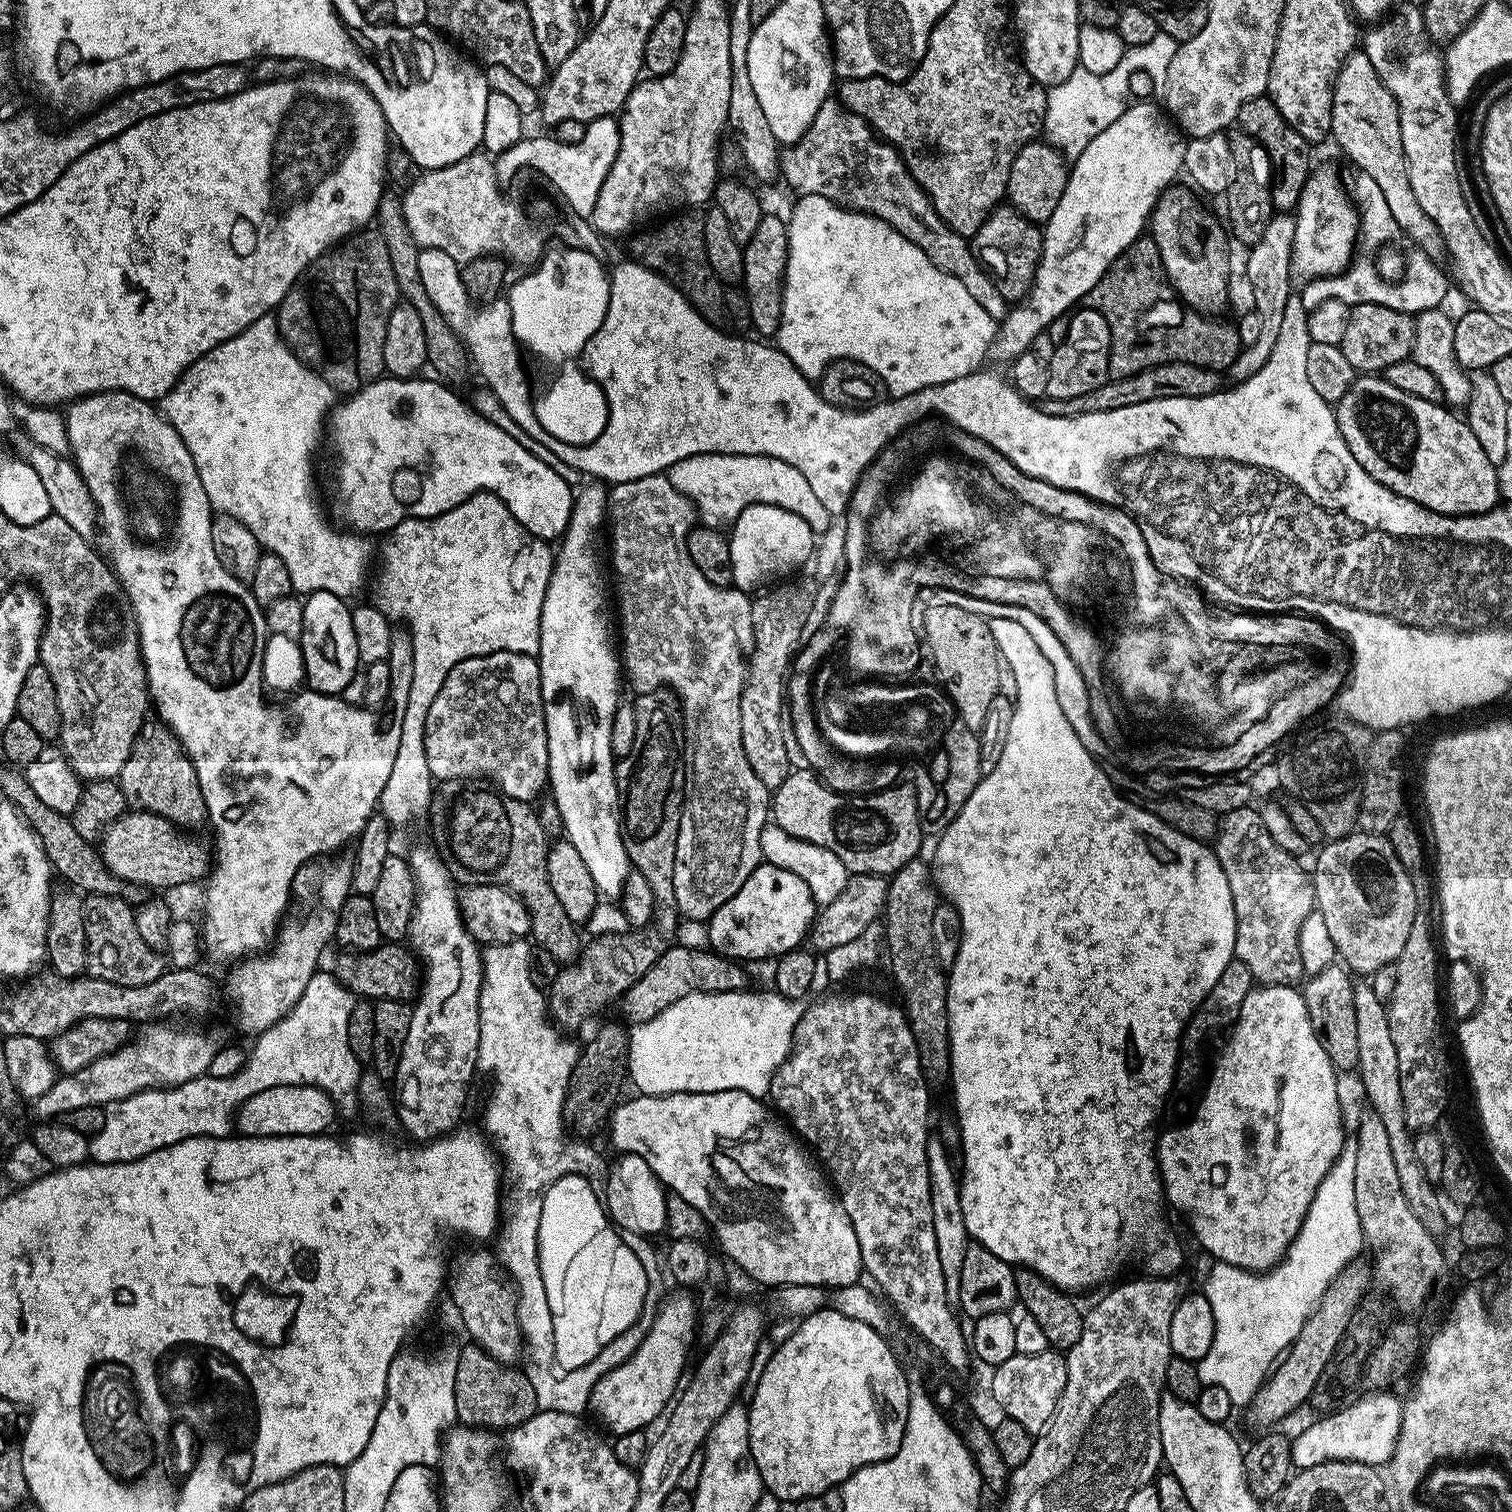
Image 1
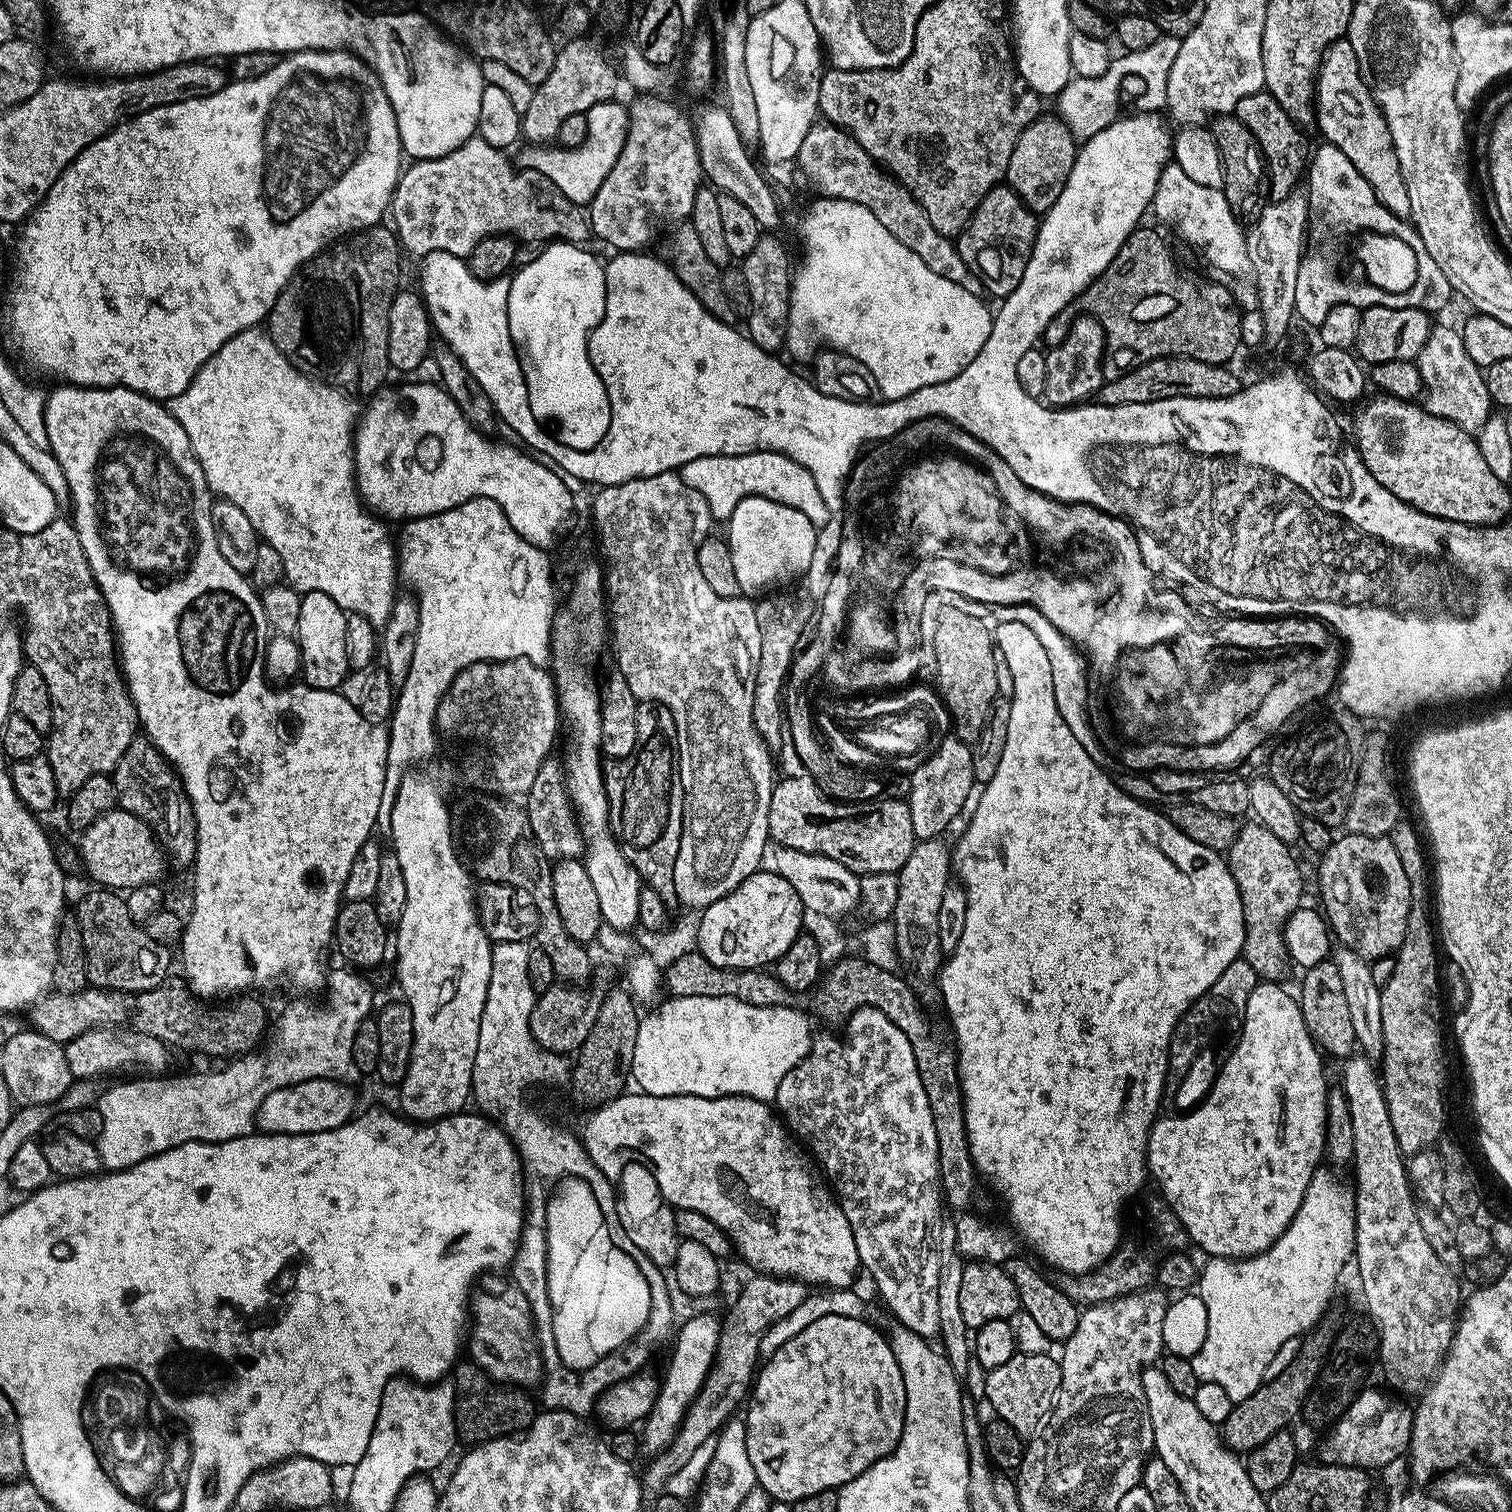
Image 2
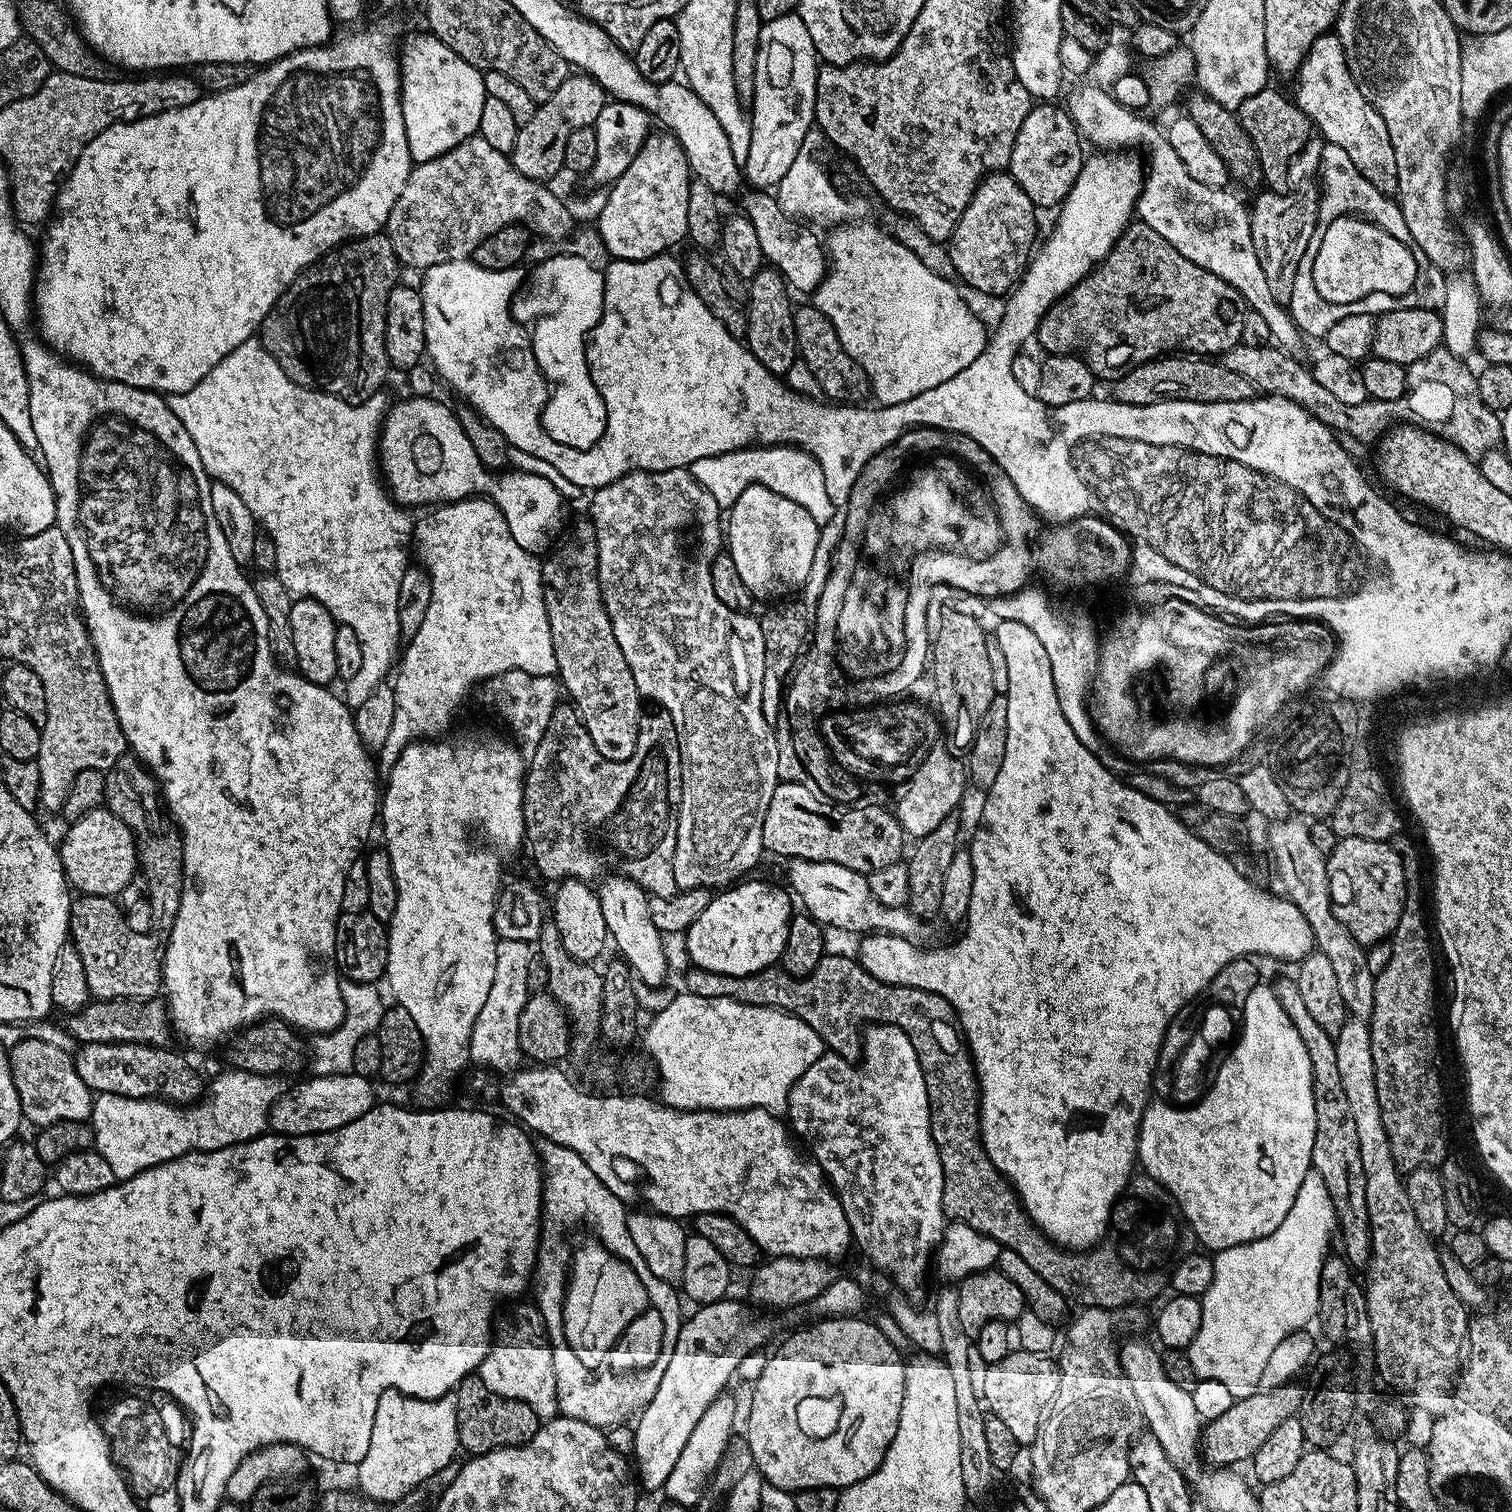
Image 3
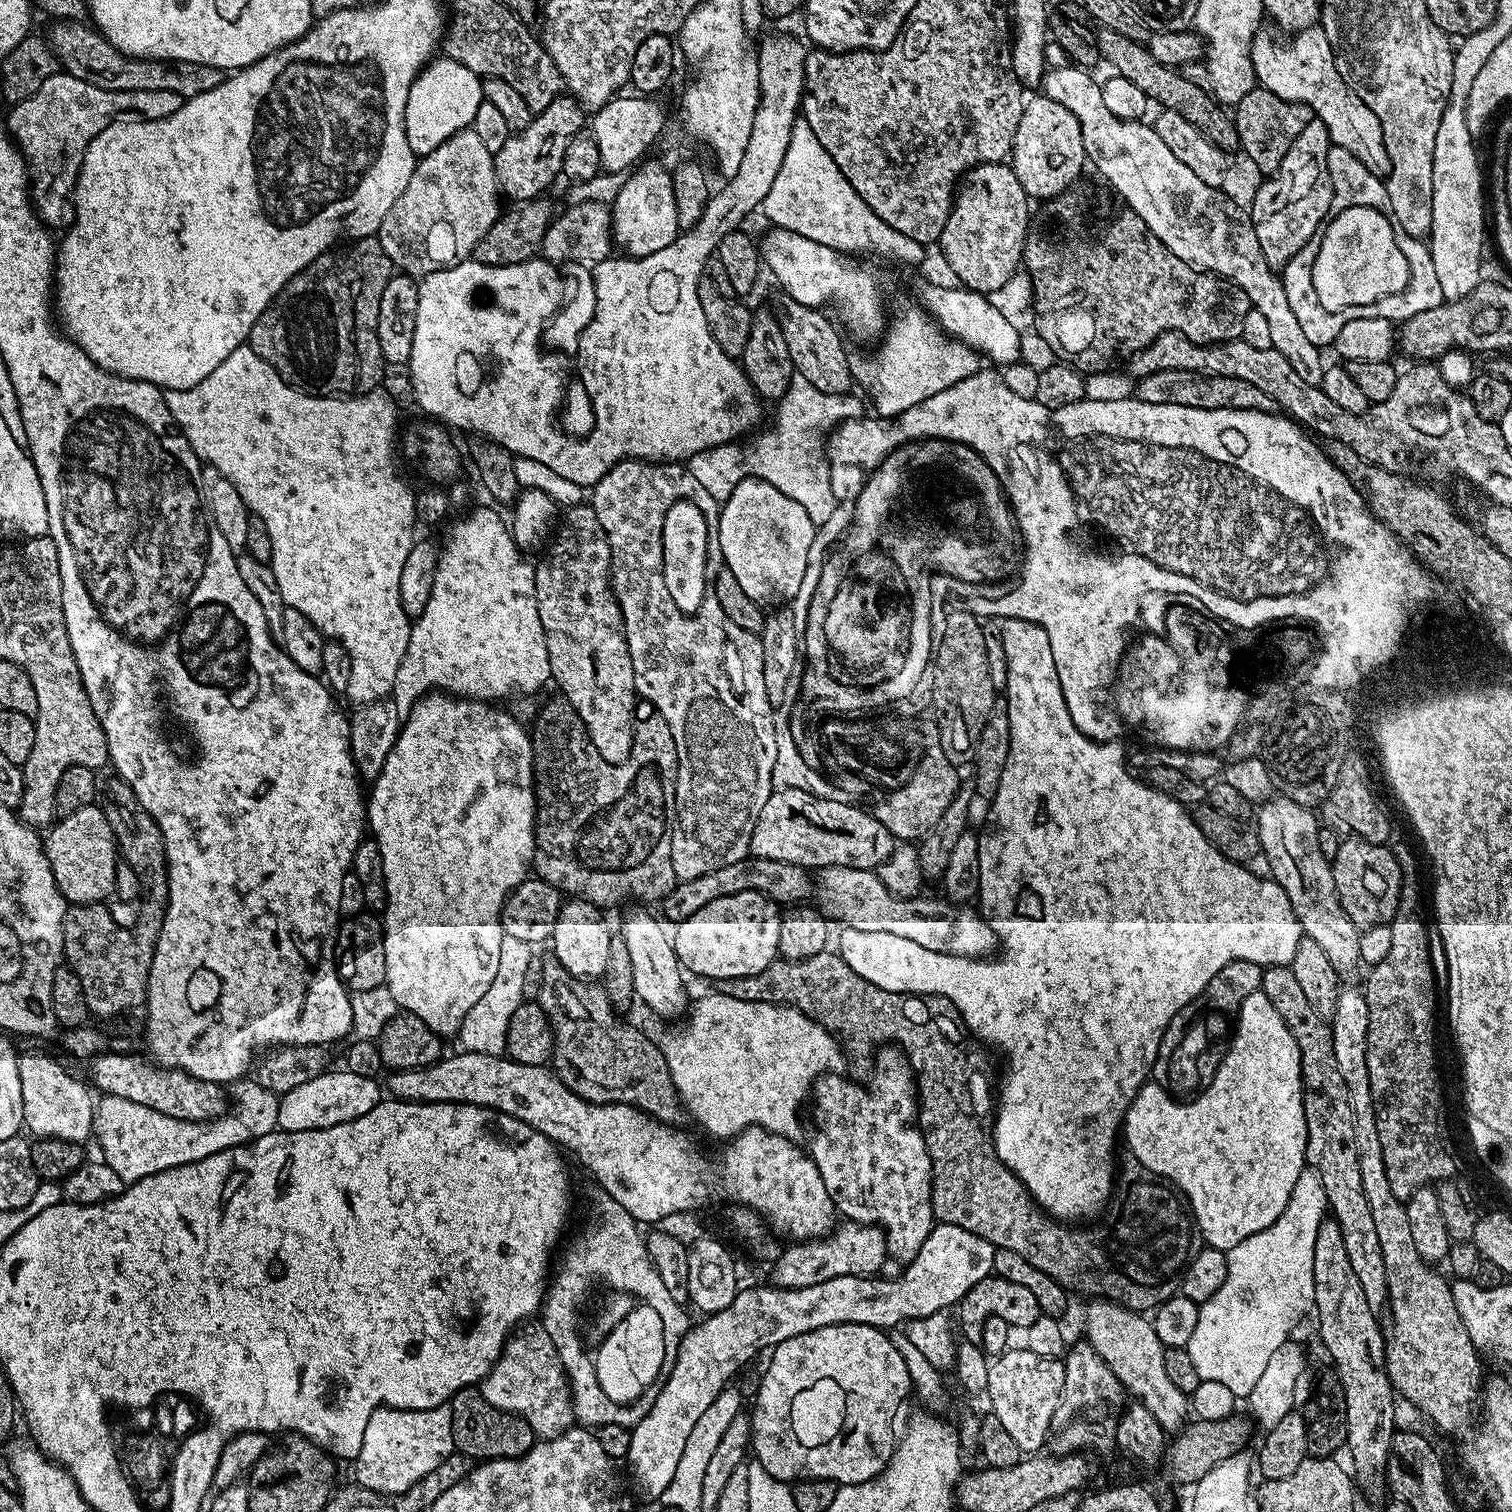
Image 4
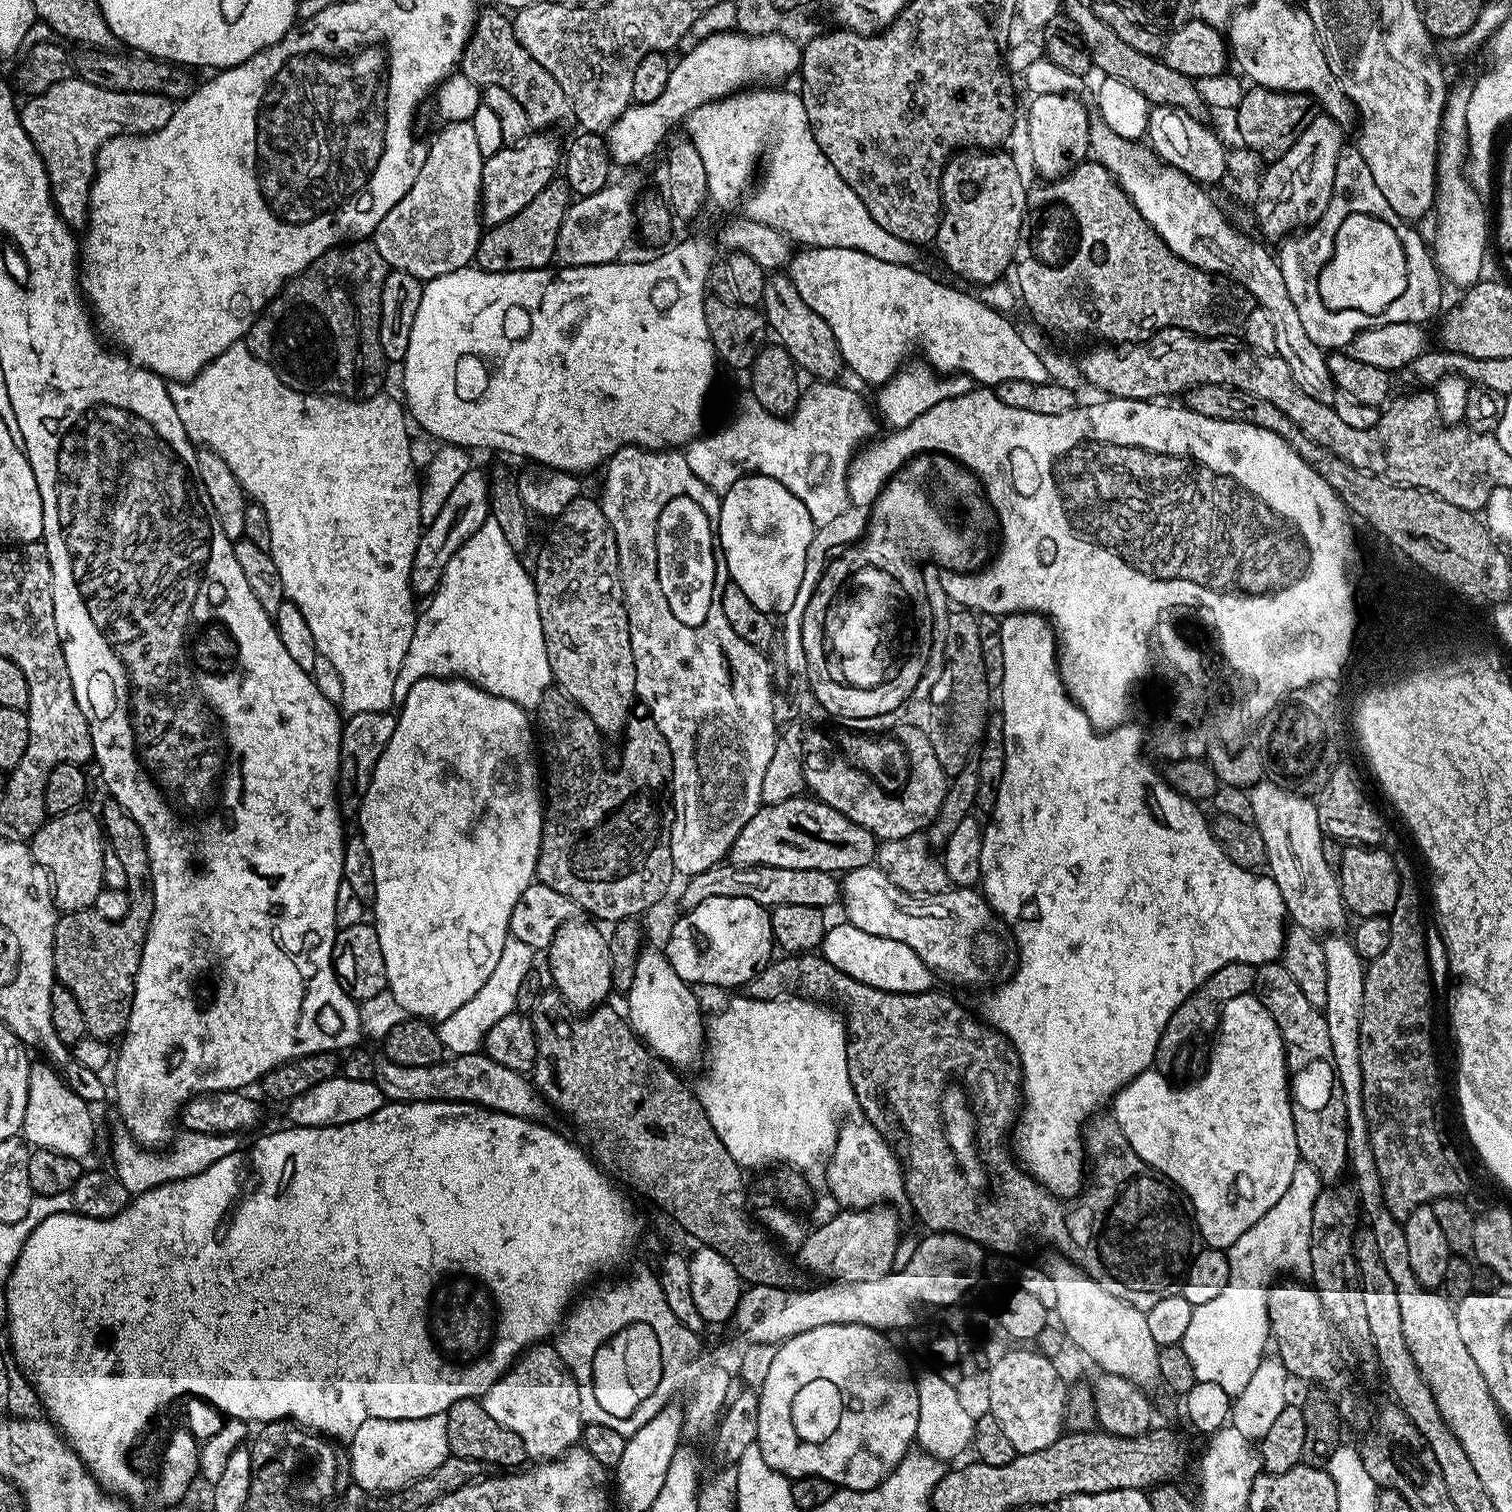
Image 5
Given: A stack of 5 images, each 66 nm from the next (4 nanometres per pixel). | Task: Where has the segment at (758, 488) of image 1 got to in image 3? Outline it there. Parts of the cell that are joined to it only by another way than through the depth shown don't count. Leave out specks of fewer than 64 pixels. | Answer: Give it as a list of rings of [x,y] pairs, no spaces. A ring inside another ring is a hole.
[[[753,446],[734,450],[726,454],[718,454],[710,458],[698,458],[698,462],[690,465],[692,477],[700,483],[718,502],[722,510],[731,510],[734,502],[751,484],[766,486],[766,490],[774,490],[774,494],[782,494],[782,498],[790,498],[790,502],[798,502],[810,518],[818,525],[828,524],[837,515],[837,505],[830,502],[830,494],[826,491],[826,478],[822,478],[822,466],[808,452],[791,446]]]

